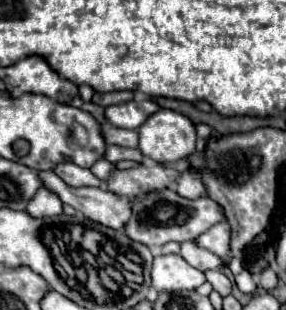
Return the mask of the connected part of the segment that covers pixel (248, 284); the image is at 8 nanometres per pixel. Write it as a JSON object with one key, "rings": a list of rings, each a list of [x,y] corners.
{"rings":[[[244,269],[240,275],[236,275],[236,285],[240,287],[240,291],[244,291],[244,293],[254,293],[258,287],[256,287],[256,283],[254,283],[254,277]]]}

